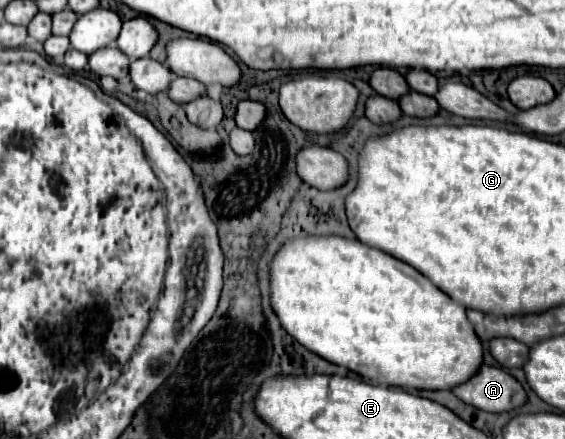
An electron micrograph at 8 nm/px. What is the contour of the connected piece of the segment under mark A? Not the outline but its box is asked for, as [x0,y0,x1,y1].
[452,365,526,413]

